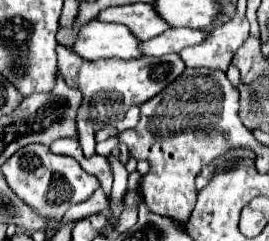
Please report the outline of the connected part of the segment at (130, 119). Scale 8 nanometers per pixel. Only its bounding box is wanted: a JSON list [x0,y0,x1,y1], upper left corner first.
[118,106,140,132]

